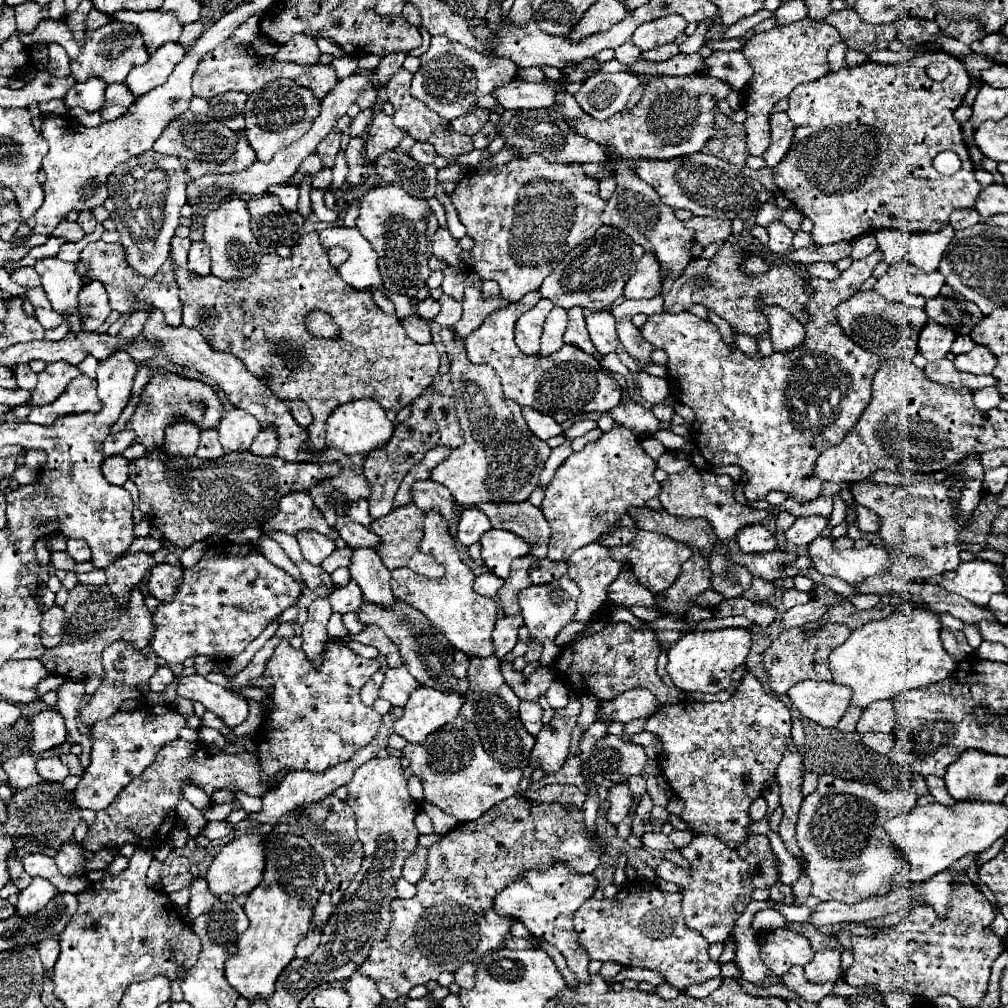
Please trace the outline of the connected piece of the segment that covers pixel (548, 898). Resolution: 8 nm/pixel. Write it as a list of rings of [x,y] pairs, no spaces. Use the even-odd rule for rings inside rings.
[[[557,863],[549,871],[543,871],[543,873],[527,871],[521,877],[517,877],[513,883],[509,883],[505,889],[501,889],[495,895],[493,907],[497,915],[519,919],[529,929],[531,935],[545,939],[547,943],[553,943],[567,959],[567,965],[575,973],[575,977],[581,983],[587,983],[589,981],[589,973],[587,973],[589,955],[581,947],[579,935],[573,929],[573,915],[581,907],[581,903],[591,899],[597,887],[599,887],[599,881],[595,875],[591,873],[583,875],[583,873],[569,869],[565,863]]]

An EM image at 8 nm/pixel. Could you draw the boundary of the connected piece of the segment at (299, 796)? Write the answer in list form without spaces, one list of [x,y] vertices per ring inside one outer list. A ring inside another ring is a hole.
[[[349,759],[349,761],[339,763],[339,765],[335,765],[335,767],[327,769],[327,771],[323,771],[323,773],[291,771],[291,773],[283,779],[283,783],[281,783],[277,789],[267,791],[267,793],[261,797],[261,799],[263,799],[263,809],[261,809],[259,813],[249,815],[249,819],[259,821],[259,823],[267,823],[267,825],[275,825],[275,823],[279,821],[279,817],[283,817],[285,813],[293,811],[293,809],[299,807],[301,803],[313,803],[313,801],[319,801],[319,799],[327,797],[329,793],[333,793],[337,787],[347,785],[347,781],[351,779],[353,771],[355,771],[361,763],[365,763],[365,761],[367,761],[367,759],[361,759],[361,761],[357,761],[357,765],[355,765],[355,759]]]

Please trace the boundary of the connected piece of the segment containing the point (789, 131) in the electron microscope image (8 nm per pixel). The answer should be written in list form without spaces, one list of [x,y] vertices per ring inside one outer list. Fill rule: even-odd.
[[[773,113],[771,117],[771,145],[763,153],[767,167],[777,167],[793,143],[793,121],[787,113]]]

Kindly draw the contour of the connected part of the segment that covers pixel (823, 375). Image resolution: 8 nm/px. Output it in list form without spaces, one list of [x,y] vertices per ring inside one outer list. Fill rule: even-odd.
[[[877,249],[861,261],[853,261],[839,279],[827,281],[809,277],[805,281],[807,289],[813,289],[809,301],[805,303],[809,321],[803,323],[805,341],[793,351],[773,351],[769,357],[749,357],[739,349],[727,345],[721,339],[719,329],[711,321],[685,311],[649,315],[647,323],[639,329],[645,341],[667,353],[667,375],[673,397],[681,405],[689,405],[695,411],[695,421],[689,427],[689,437],[691,441],[695,441],[697,451],[711,465],[739,465],[749,475],[745,495],[749,501],[765,499],[771,489],[783,491],[787,493],[787,497],[793,497],[799,503],[809,503],[819,497],[819,489],[823,483],[813,477],[815,461],[825,449],[839,445],[855,427],[863,409],[871,401],[871,383],[877,367],[881,367],[881,363],[885,361],[883,357],[861,349],[843,333],[835,319],[835,309],[839,303],[859,291],[861,283],[871,277],[875,265],[881,259],[883,253]]]

